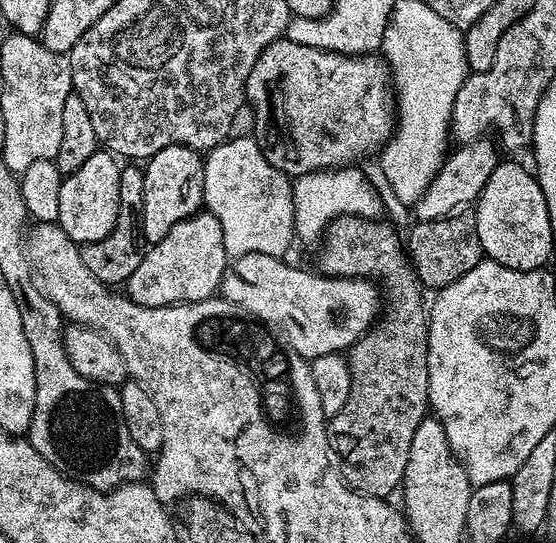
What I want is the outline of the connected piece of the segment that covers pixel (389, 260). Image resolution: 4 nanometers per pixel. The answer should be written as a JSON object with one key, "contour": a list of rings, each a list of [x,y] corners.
{"contour":[[[355,216],[336,217],[328,225],[318,249],[320,265],[318,268],[328,277],[361,277],[375,283],[383,281],[381,289],[385,294],[385,312],[378,324],[368,329],[367,334],[356,345],[351,346],[346,354],[351,372],[351,394],[345,407],[341,407],[341,411],[337,411],[337,415],[328,420],[327,435],[338,460],[340,462],[343,460],[351,468],[345,473],[351,488],[369,497],[387,499],[390,498],[389,495],[394,489],[396,492],[402,486],[405,463],[409,463],[409,447],[413,443],[413,435],[429,413],[427,403],[429,309],[425,301],[423,305],[424,290],[411,267],[404,242],[395,234],[394,227],[386,225],[383,219],[367,220]]]}

